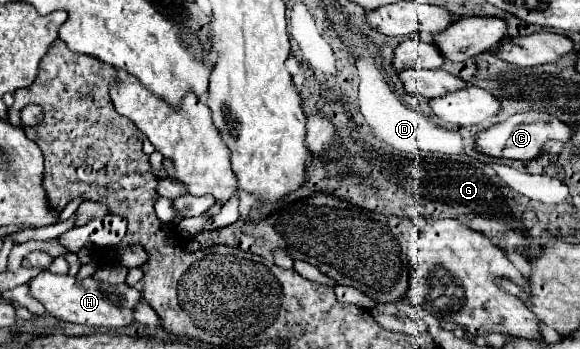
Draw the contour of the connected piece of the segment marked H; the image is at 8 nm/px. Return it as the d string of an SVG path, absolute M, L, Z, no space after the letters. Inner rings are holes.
M42 271L36 279L30 281L30 295L36 297L46 307L46 311L60 321L84 323L84 325L108 327L108 329L120 329L132 325L134 309L142 301L142 293L126 283L110 285L96 281L94 277L86 277L84 281L80 281L72 275L54 275L50 271ZM110 289L112 289L112 297L110 297Z

